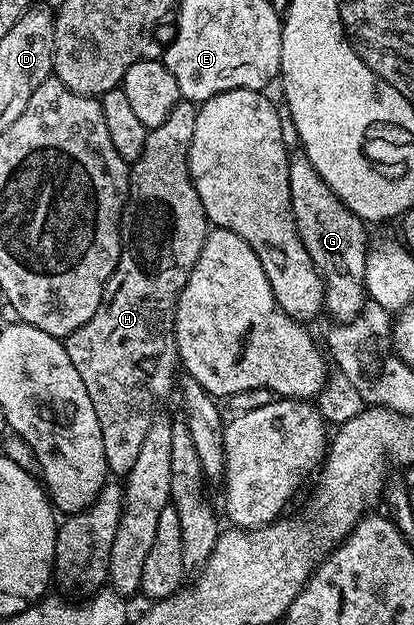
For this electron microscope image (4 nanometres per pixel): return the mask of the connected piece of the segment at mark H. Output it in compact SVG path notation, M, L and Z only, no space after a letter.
M181 99L166 114L166 120L162 126L150 128L146 138L146 146L142 146L142 154L137 160L131 161L130 171L128 173L128 201L124 203L124 213L120 219L120 257L118 266L114 274L106 282L104 287L104 297L94 310L94 318L86 322L78 330L74 330L63 341L66 354L70 354L70 362L74 362L74 370L82 378L82 383L86 386L86 394L90 394L90 402L94 402L94 414L98 414L98 426L102 430L102 446L106 450L106 462L108 463L109 473L127 474L134 466L134 461L138 459L138 454L142 454L142 442L146 439L146 430L150 430L153 416L157 415L156 399L159 396L173 395L174 381L178 376L178 365L180 364L180 355L176 345L176 299L180 292L186 286L186 278L190 278L190 270L194 270L194 262L198 262L198 254L202 254L202 246L206 242L210 231L208 215L198 198L198 192L194 190L194 182L190 178L188 169L188 151L190 150L190 138L194 138L194 122L196 121L197 105L191 100Z

